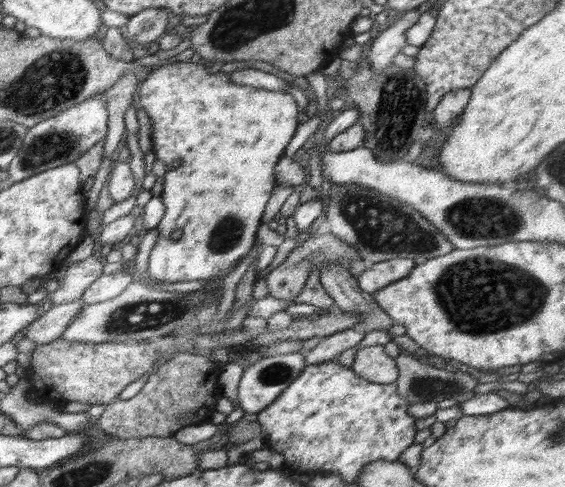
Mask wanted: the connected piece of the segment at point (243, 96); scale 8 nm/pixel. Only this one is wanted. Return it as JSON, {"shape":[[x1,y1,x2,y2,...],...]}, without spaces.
{"shape":[[179,61,175,65,159,67,151,75,148,75,137,89,136,104,139,108,145,109,145,113,149,116,151,123,151,141,153,141,151,151,167,167,167,171,164,174,163,193,161,194,166,209,165,215,156,227,159,230,159,237,148,259,148,272,152,279,173,283,218,277,218,275,222,275,224,271,228,271,230,267,233,267,234,264,237,264,240,259,243,259,256,243,257,228,262,224,261,219,263,219,263,213,265,213,265,205,267,205,267,201,269,201,269,197,275,187,274,167,283,157,285,147,291,141,293,134,297,131,297,125,299,125,297,102,287,92,269,91,249,87,248,85,239,85,230,81,228,75,229,73,220,72,217,66,208,65,203,61,198,64,193,64,190,61]]}

